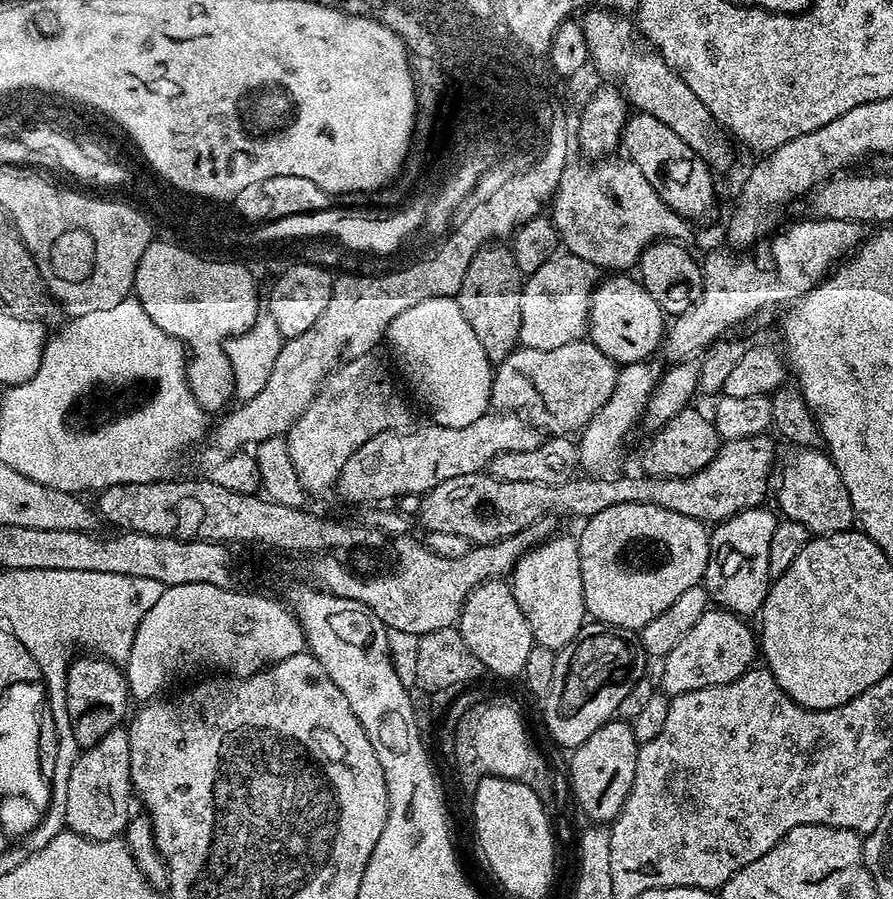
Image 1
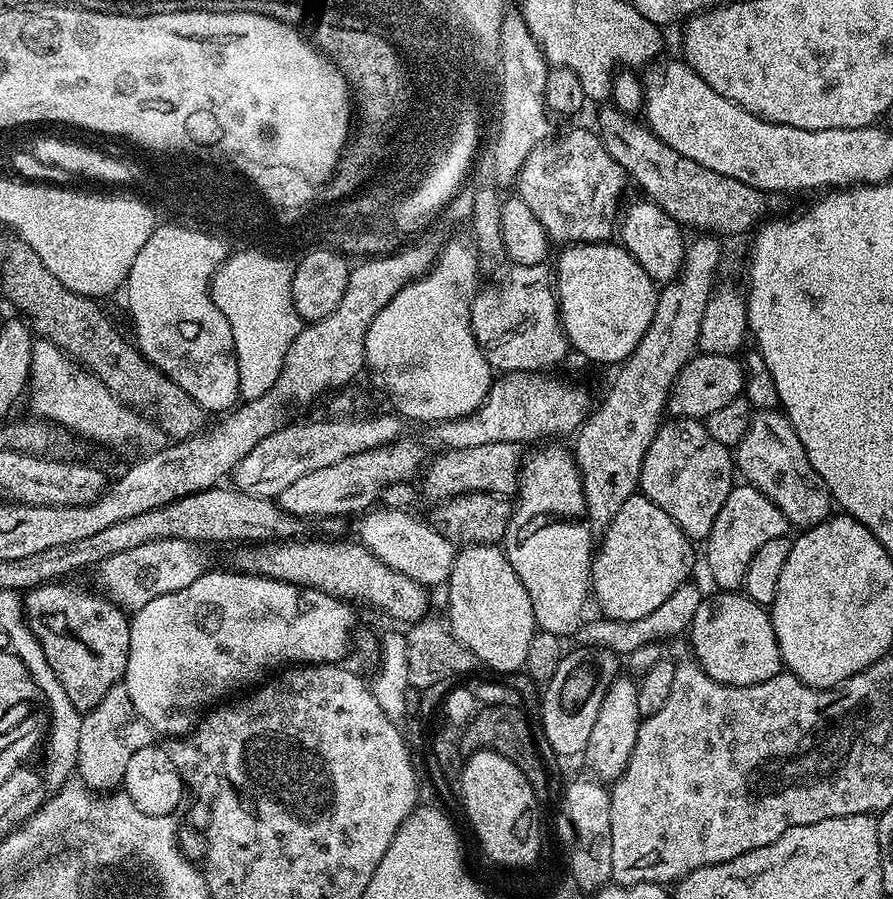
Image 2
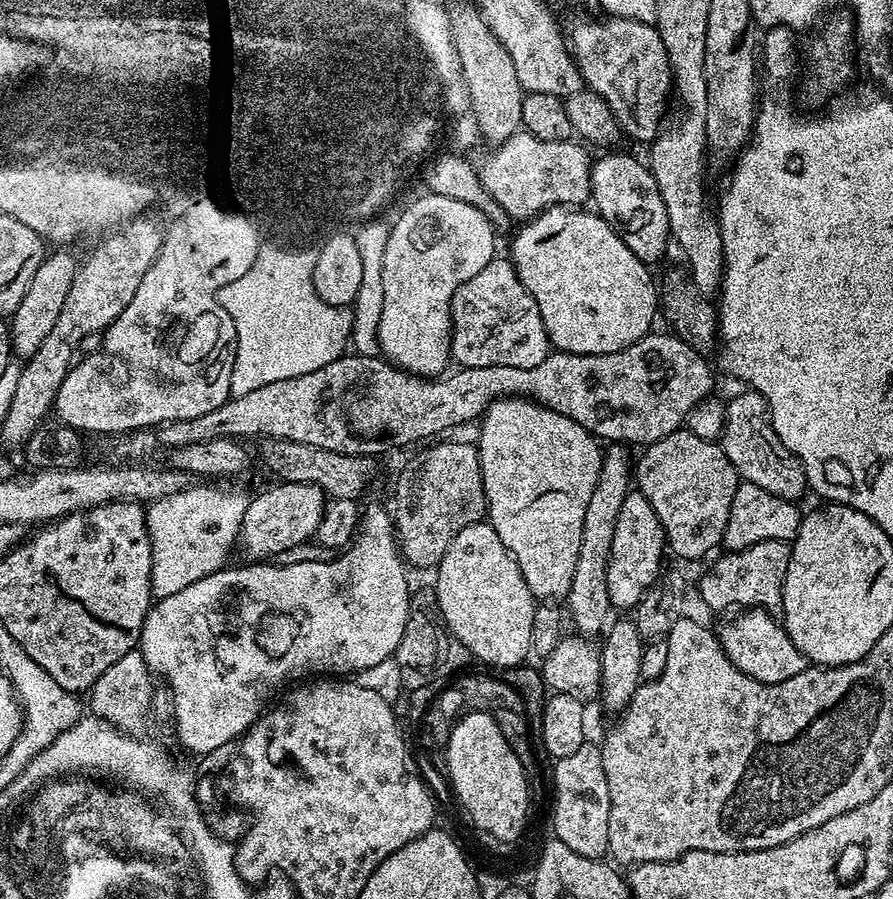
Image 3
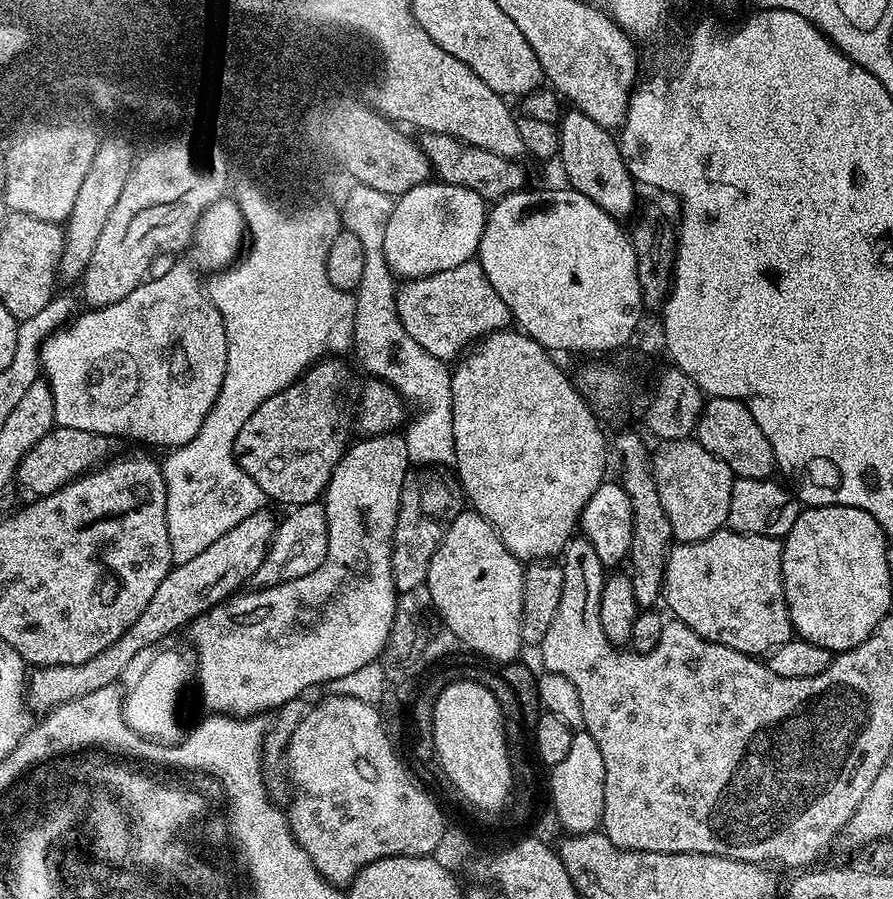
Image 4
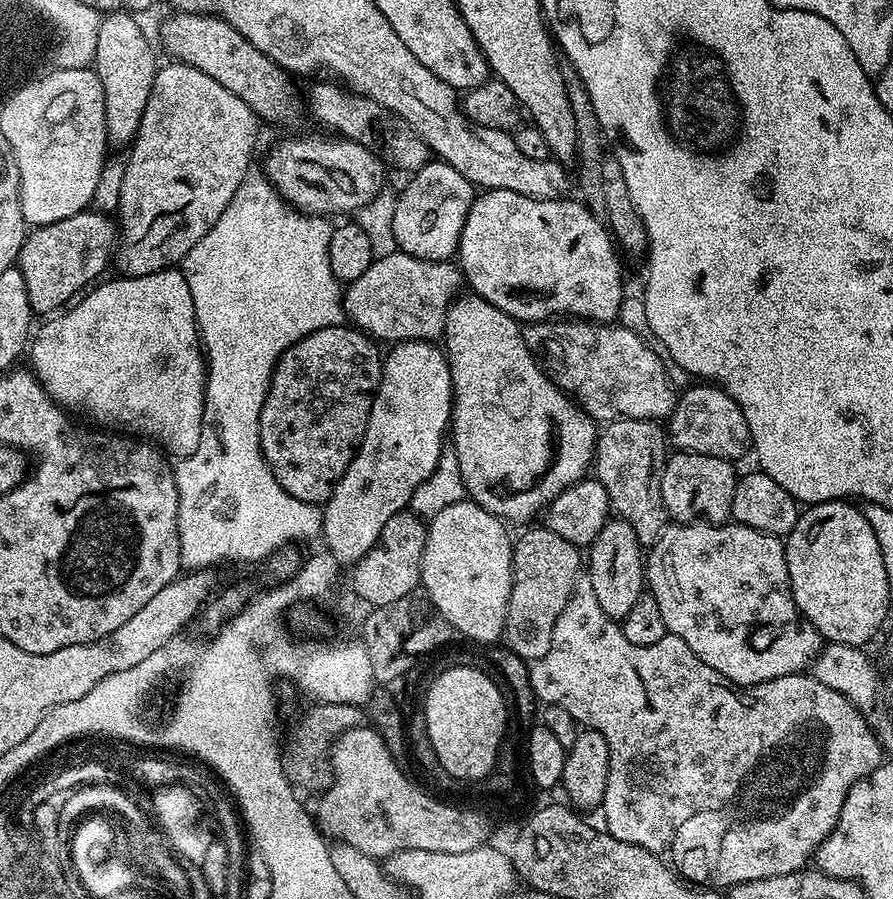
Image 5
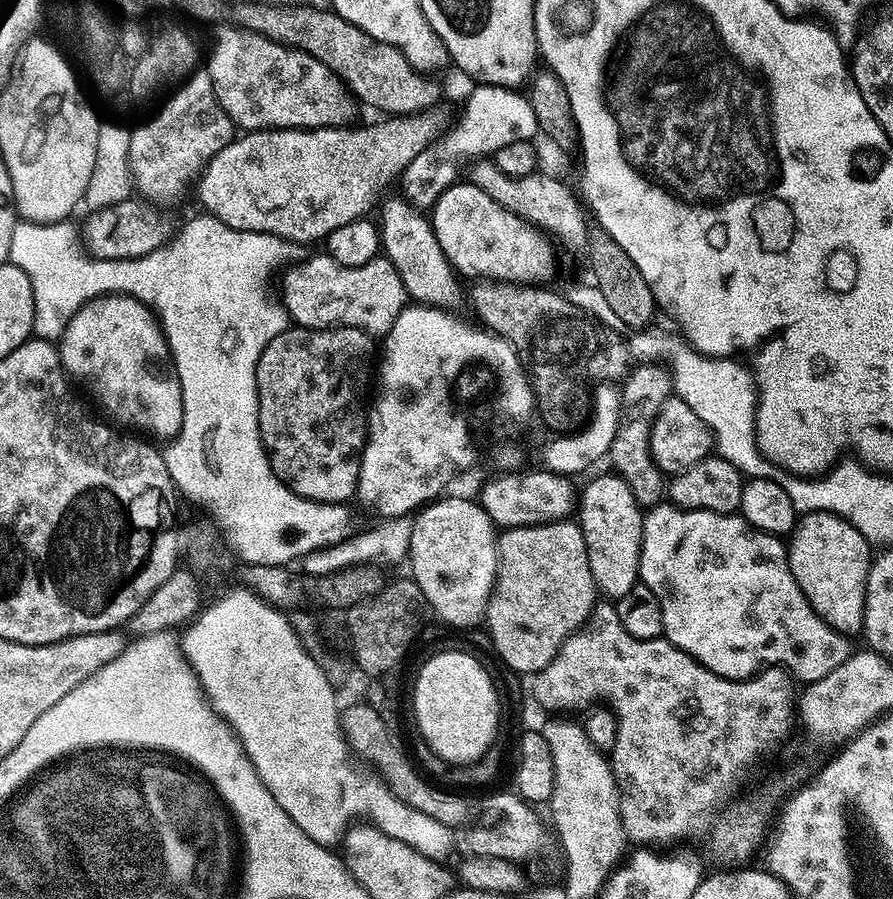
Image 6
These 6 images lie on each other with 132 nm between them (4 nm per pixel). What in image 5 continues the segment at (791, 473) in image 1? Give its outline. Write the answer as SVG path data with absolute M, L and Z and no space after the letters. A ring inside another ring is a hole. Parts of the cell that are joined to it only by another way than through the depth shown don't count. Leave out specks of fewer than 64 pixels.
M708 382L693 383L677 395L674 410L666 420L666 436L673 449L710 454L714 458L733 462L739 461L744 451L749 451L752 442L738 402L734 402L734 398L730 398L730 394L723 388Z

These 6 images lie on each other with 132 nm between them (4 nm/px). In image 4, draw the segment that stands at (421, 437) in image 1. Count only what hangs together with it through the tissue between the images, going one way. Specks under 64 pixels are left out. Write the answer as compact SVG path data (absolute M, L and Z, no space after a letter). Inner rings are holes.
M267 510L250 514L246 518L242 518L242 522L238 522L238 526L234 526L229 532L222 534L222 538L218 538L218 542L210 542L210 546L206 546L206 550L202 550L202 554L190 558L190 562L176 564L168 571L166 578L162 578L158 590L154 590L154 598L150 598L150 602L146 602L146 610L142 610L142 614L138 614L138 622L134 622L134 626L130 626L126 630L126 634L122 634L122 638L118 638L118 642L106 646L106 650L102 650L102 654L94 654L94 658L90 658L90 662L82 662L78 666L36 668L26 681L26 692L31 703L33 705L36 703L38 707L44 708L40 710L51 710L74 698L82 698L82 694L94 694L94 690L102 690L102 686L116 684L126 662L130 662L130 658L134 658L134 654L138 654L138 650L142 650L145 646L154 646L167 641L164 639L171 632L178 631L184 623L185 627L190 621L207 612L208 609L215 608L216 605L224 603L233 594L240 592L245 587L245 585L243 586L244 580L245 584L251 581L258 566L262 566L262 558L266 558L268 543L272 541L272 536L276 533L277 523L277 517L272 517Z

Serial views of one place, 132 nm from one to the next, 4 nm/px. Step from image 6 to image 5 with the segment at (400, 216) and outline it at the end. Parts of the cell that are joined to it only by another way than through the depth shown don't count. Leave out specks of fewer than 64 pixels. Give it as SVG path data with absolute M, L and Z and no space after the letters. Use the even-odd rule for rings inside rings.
M475 294L457 295L452 305L448 307L446 322L444 323L444 335L442 348L448 358L448 369L452 375L452 418L450 421L450 444L458 458L458 467L462 469L462 482L465 493L478 506L482 506L490 514L500 517L505 522L511 520L528 520L531 516L539 517L544 509L551 504L562 490L574 486L578 481L585 479L587 470L594 460L596 451L596 437L598 435L597 421L593 420L579 403L569 393L565 392L560 385L555 384L551 375L542 367L541 361L528 348L524 341L521 325L510 314L498 310L490 302L486 302Z

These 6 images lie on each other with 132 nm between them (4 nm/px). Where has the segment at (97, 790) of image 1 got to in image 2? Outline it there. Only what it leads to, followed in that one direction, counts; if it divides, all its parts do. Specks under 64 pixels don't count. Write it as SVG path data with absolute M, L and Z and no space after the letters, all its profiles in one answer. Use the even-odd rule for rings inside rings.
M123 682L110 686L106 690L106 698L98 702L86 713L80 721L78 734L78 762L76 772L85 788L101 790L119 789L126 773L129 759L136 750L151 745L154 733L149 724L134 710L134 702L130 702L130 694L126 694ZM81 776L81 777L80 777Z

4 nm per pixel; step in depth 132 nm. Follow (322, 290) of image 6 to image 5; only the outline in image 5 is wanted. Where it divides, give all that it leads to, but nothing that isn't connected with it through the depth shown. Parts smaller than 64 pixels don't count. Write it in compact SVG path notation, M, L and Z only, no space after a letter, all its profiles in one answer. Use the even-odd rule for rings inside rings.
M397 250L394 254L377 256L370 270L362 278L351 281L343 289L344 315L361 332L383 342L402 340L427 340L436 342L444 335L444 323L448 307L452 305L462 288L462 273L455 263L442 260L423 260Z

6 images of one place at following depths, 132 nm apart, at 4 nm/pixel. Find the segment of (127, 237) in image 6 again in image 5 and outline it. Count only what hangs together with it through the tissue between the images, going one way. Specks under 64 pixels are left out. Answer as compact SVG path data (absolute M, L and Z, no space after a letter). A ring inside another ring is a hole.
M95 210L62 218L62 222L33 227L24 237L18 261L33 313L52 314L75 301L86 286L105 275L104 267L113 259L117 243L117 221L111 215Z

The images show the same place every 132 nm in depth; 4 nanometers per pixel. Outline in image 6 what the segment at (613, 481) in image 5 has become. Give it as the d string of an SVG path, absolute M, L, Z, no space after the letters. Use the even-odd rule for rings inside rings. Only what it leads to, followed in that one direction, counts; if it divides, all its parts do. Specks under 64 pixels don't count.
M652 362L641 363L636 366L640 368L633 367L624 377L619 389L622 409L620 425L614 434L614 442L608 447L607 455L607 459L612 460L611 471L621 476L626 486L630 486L630 494L634 494L641 506L661 503L666 496L666 476L652 457L650 434L658 410L662 410L669 396L673 395L674 389L669 371L665 367L655 368L656 366Z

